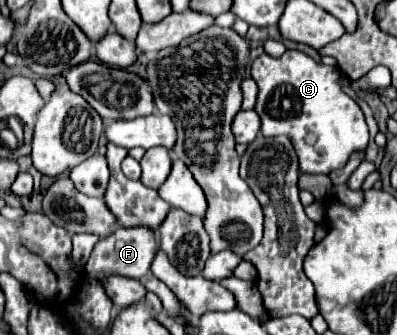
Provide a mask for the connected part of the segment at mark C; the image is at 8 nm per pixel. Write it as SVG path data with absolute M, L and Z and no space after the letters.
M287 49L281 57L267 53L257 57L251 65L251 77L259 85L255 111L261 117L261 133L265 137L287 135L297 151L303 173L343 169L353 153L367 149L367 123L359 105L343 93L339 85L341 71L337 67L315 63L309 55Z

